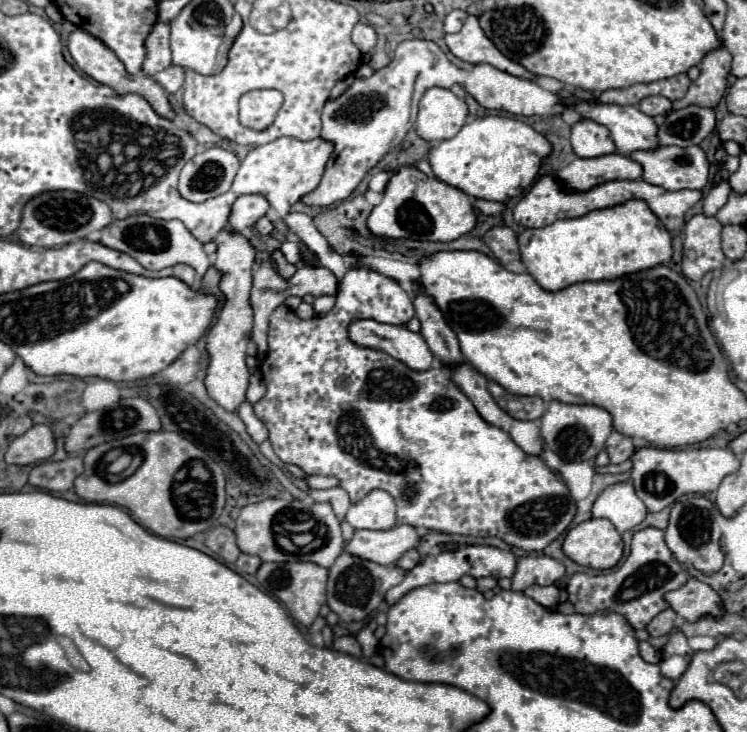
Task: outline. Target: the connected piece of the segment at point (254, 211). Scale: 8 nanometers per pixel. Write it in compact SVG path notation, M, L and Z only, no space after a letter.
M242 195L236 199L230 215L230 229L242 233L248 227L254 227L254 223L264 217L270 209L270 203L264 195Z

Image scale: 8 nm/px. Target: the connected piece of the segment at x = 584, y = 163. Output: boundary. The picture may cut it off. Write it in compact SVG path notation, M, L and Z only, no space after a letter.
M602 155L592 159L574 159L568 167L556 173L564 191L590 191L604 181L640 179L640 165L626 155Z

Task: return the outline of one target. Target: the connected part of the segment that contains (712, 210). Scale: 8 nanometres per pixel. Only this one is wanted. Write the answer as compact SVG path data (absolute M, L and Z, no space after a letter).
M720 179L720 183L712 185L704 197L704 215L716 215L718 209L728 201L730 185L726 179Z

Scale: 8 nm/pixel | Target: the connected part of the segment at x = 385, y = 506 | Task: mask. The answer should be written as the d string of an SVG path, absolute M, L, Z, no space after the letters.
M372 491L360 503L354 503L346 515L346 521L354 529L378 529L388 531L398 525L396 503L386 491Z

